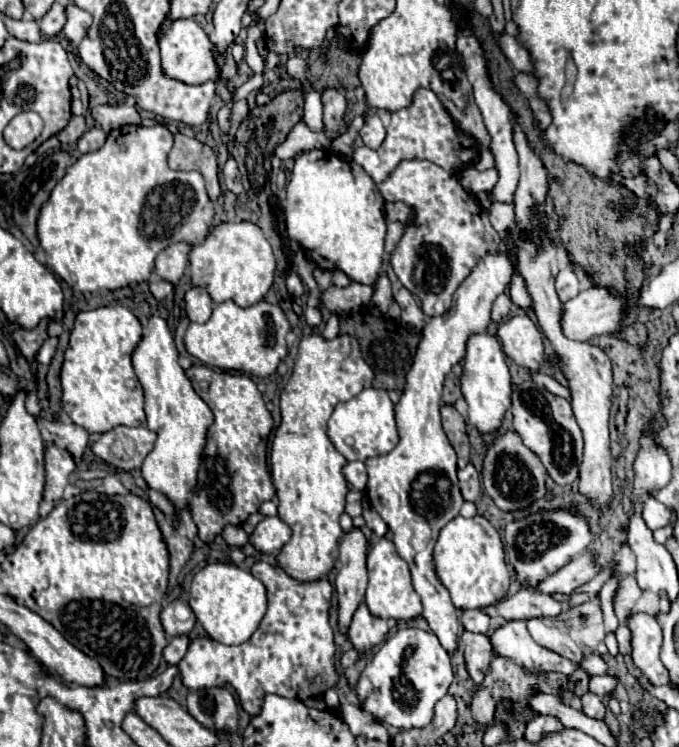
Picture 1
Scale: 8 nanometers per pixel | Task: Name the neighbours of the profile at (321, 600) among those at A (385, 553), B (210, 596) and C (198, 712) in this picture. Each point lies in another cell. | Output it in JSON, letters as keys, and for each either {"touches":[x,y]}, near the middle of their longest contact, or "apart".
{"A":"apart","B":{"touches":[259,622]},"C":{"touches":[219,686]}}

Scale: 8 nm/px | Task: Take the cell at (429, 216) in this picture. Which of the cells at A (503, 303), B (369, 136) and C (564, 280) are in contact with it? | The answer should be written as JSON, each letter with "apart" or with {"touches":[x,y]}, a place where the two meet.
{"A":"apart","B":"apart","C":"apart"}

